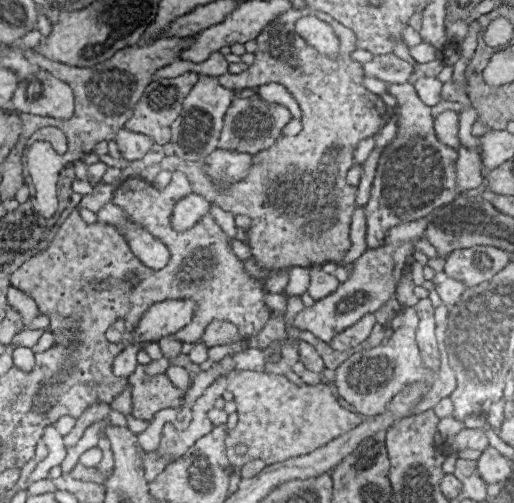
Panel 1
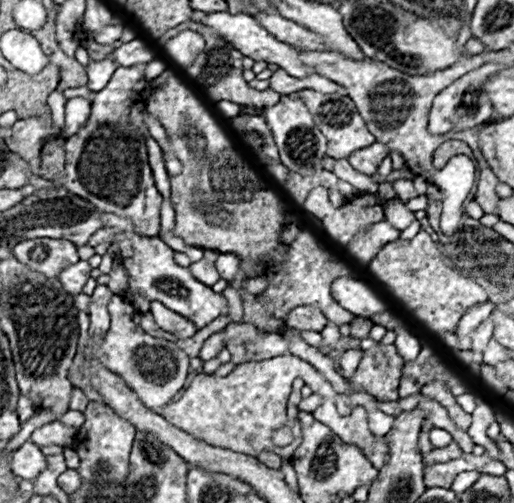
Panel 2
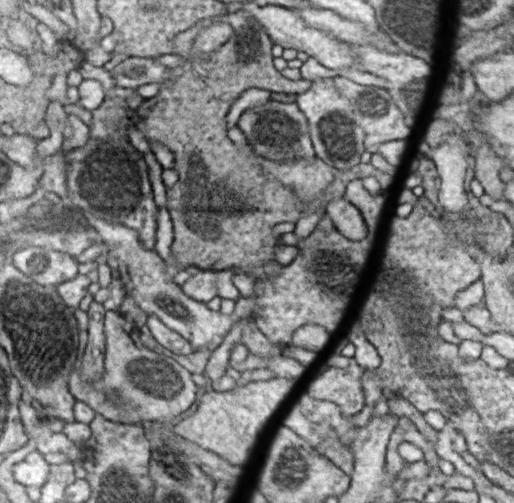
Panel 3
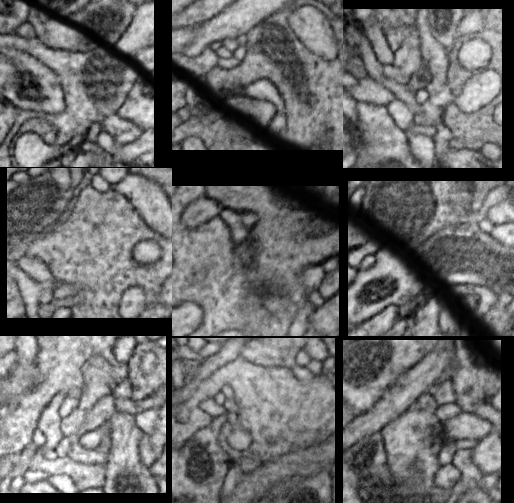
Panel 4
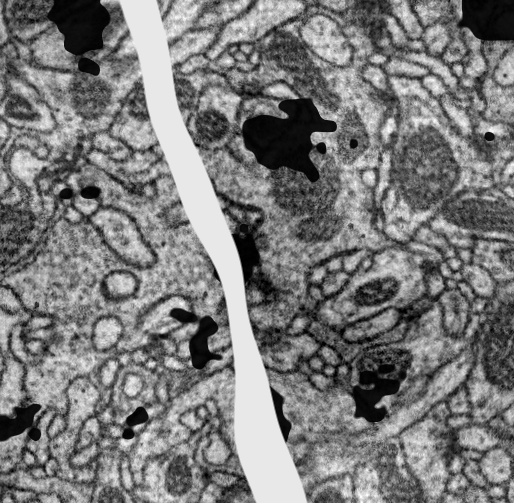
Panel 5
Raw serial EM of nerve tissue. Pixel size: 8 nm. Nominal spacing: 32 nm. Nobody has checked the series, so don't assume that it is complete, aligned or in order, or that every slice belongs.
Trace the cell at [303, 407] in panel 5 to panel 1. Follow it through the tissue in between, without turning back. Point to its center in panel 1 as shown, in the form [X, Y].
[277, 421]

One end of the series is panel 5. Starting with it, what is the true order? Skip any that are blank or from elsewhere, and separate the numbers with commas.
5, 4, 2, 1, 3

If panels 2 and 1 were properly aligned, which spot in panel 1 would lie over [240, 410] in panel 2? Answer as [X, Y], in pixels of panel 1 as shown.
[282, 420]

